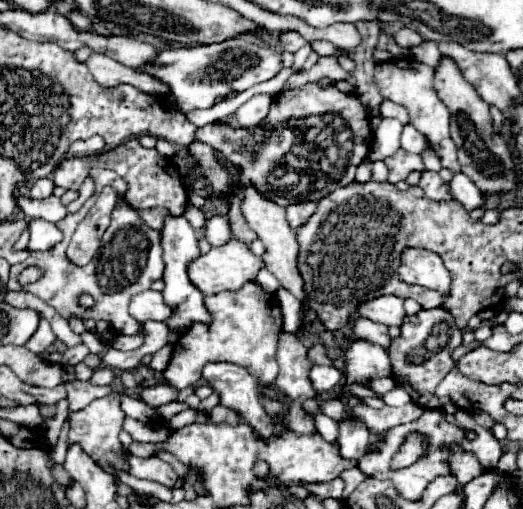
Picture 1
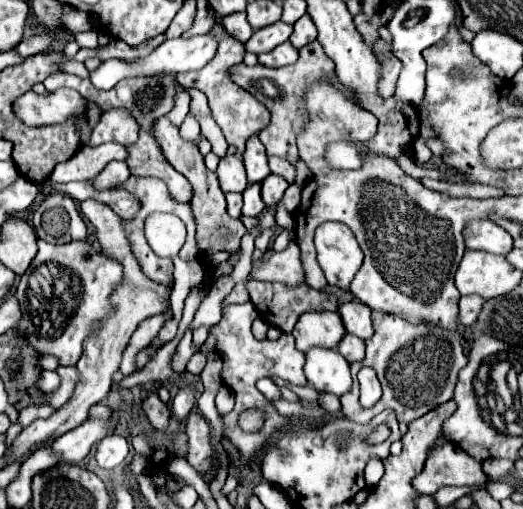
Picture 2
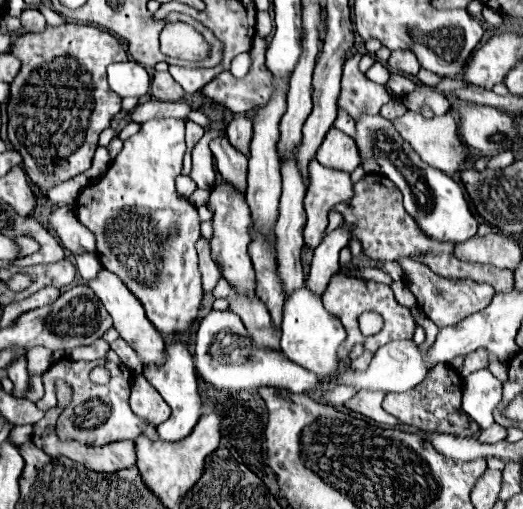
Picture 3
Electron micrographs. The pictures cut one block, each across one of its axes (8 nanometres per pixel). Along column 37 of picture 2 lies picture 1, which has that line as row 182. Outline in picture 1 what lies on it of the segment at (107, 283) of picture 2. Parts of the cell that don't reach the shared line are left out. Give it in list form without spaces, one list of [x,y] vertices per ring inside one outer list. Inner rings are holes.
[[[316,82],[276,94],[262,124],[268,126],[242,130],[214,122],[198,128],[196,140],[212,146],[226,160],[234,162],[242,170],[242,180],[252,180],[264,196],[282,206],[320,200],[332,190],[354,182],[356,168],[368,156],[372,142],[370,116],[362,102],[338,88],[320,90]]]

